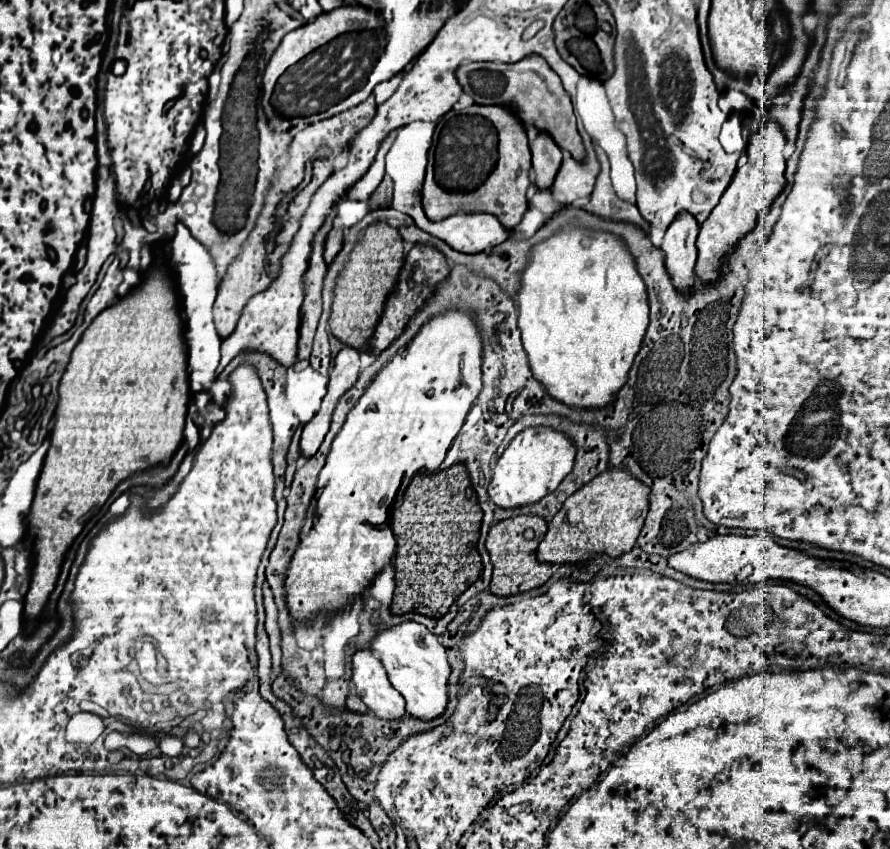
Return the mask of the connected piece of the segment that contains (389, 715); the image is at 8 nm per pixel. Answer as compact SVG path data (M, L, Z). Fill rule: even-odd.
M370 648L358 650L352 656L352 684L364 704L386 720L396 720L406 714L404 698L394 690L382 662Z

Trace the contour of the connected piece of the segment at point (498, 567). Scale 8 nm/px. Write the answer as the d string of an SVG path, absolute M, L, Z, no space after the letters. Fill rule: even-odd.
M514 516L508 520L500 520L496 522L490 532L488 532L488 540L486 540L486 548L490 552L490 560L494 564L494 574L492 574L492 582L490 582L490 590L496 596L512 596L518 592L526 592L532 588L542 586L550 576L552 576L552 564L548 562L540 562L536 558L536 548L542 542L544 534L546 534L546 520L542 516ZM532 528L534 536L526 538L524 532Z

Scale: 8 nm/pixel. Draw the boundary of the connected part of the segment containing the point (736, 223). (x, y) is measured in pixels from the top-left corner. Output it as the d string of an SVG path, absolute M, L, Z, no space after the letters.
M766 120L762 132L752 132L748 150L746 150L746 164L742 164L736 170L728 190L724 192L724 198L720 198L720 204L716 206L716 210L712 210L708 220L700 226L700 234L698 234L698 242L696 242L696 246L698 246L696 272L702 282L714 282L718 278L720 258L746 232L750 232L758 226L760 216L768 212L772 200L782 192L782 188L786 184L786 180L784 180L786 160L782 154L784 144L786 144L786 136L784 136L782 126L776 120Z

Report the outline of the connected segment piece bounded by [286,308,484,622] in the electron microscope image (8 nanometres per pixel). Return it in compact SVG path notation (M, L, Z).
M448 308L432 316L412 342L396 352L348 412L340 434L332 442L326 466L320 472L318 488L300 532L300 546L286 572L286 598L294 622L306 622L312 614L320 612L342 610L392 560L396 538L390 526L380 524L388 524L398 494L402 496L406 492L416 472L436 472L444 462L450 444L482 390L482 350L484 344L474 312L468 308Z

